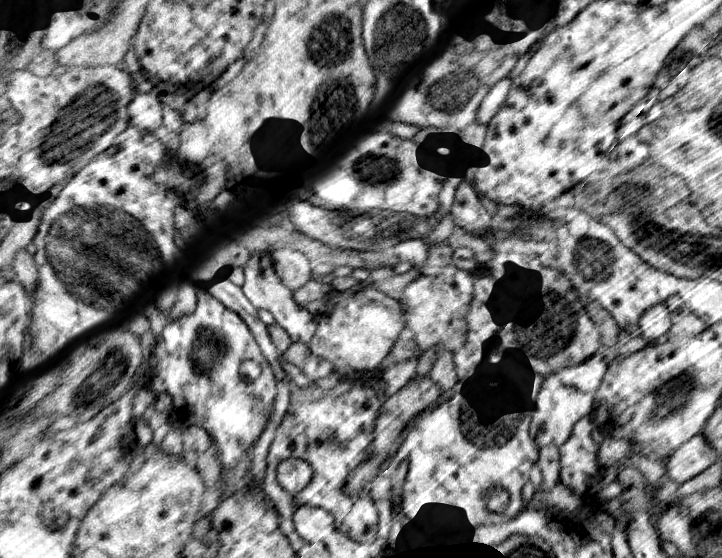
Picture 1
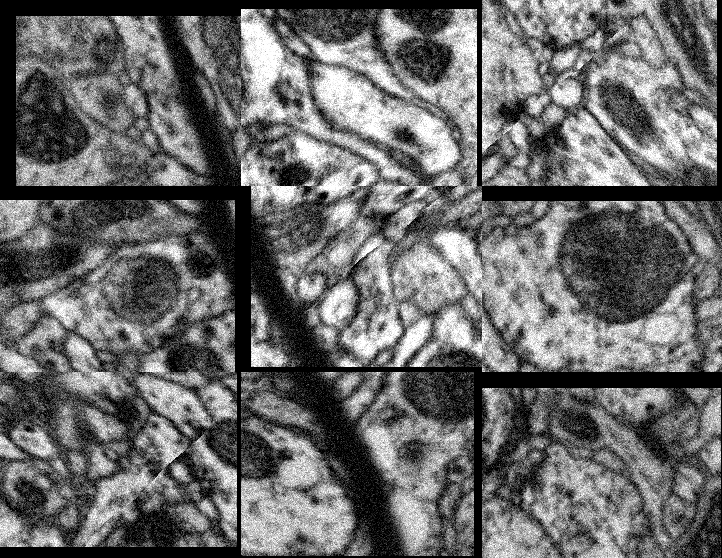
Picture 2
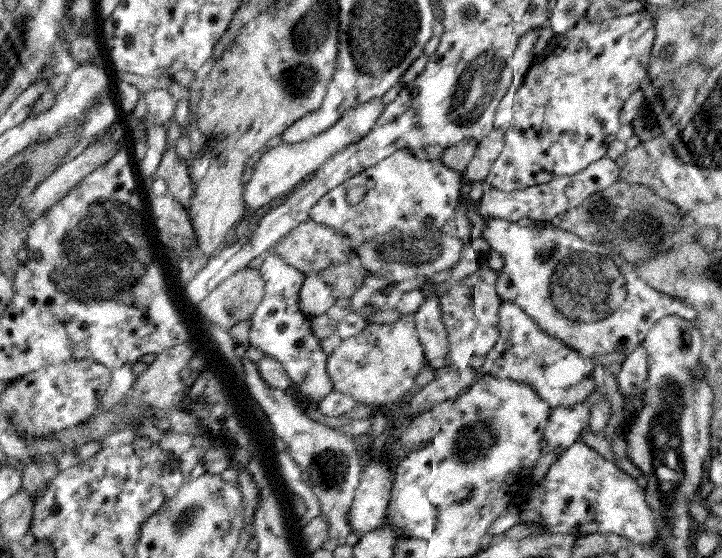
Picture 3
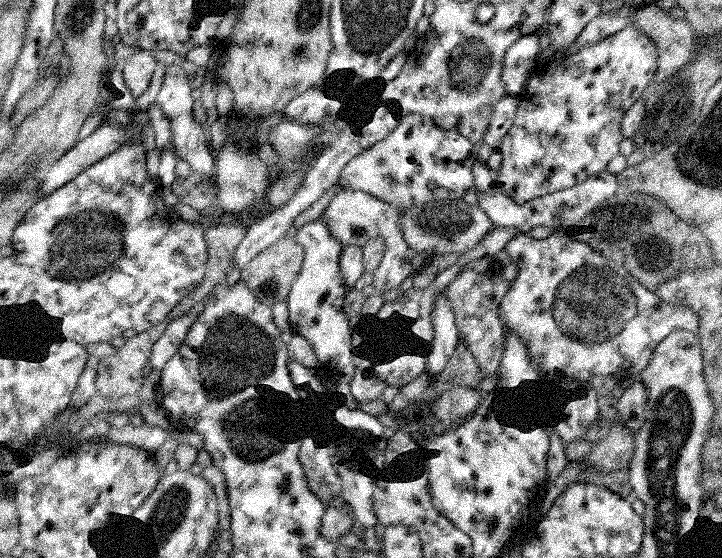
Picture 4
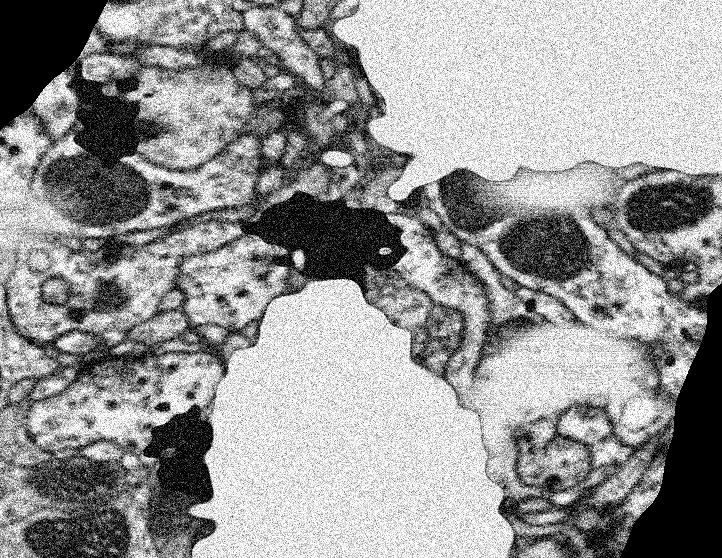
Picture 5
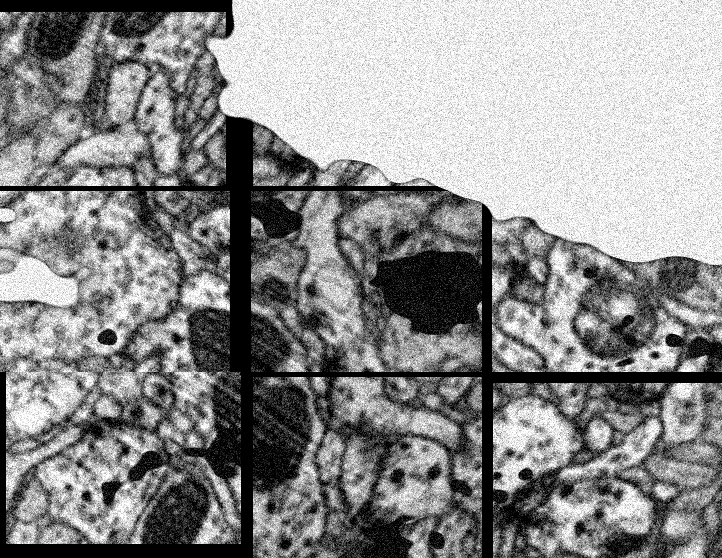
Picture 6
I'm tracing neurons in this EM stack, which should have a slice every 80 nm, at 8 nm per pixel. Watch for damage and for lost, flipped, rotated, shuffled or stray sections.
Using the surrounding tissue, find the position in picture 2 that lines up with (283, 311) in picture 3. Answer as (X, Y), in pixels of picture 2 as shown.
(368, 310)

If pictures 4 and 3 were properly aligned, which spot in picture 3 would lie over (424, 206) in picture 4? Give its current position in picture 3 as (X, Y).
(396, 236)

